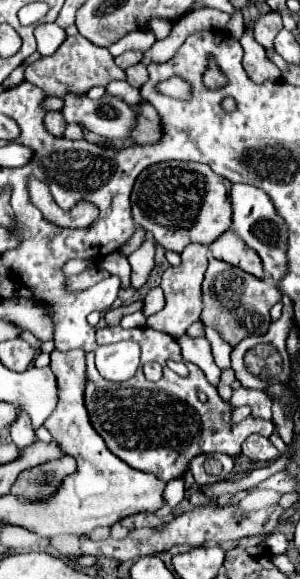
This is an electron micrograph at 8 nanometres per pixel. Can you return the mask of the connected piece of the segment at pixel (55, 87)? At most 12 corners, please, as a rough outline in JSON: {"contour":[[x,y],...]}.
{"contour":[[81,34],[29,64],[49,96],[123,80],[107,48]]}

